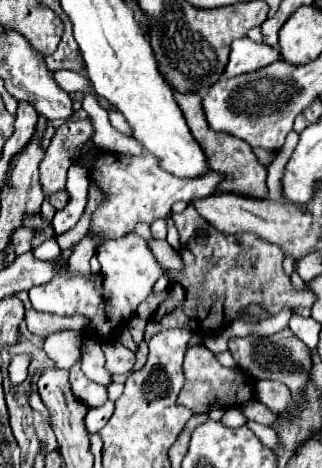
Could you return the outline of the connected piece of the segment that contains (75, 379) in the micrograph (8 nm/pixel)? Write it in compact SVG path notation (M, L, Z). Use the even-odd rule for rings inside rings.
M73 364L69 372L71 372L69 382L71 382L73 396L81 404L85 404L87 408L97 408L99 404L105 404L107 402L107 388L95 384L91 380L87 380L87 376L81 370L81 364Z

